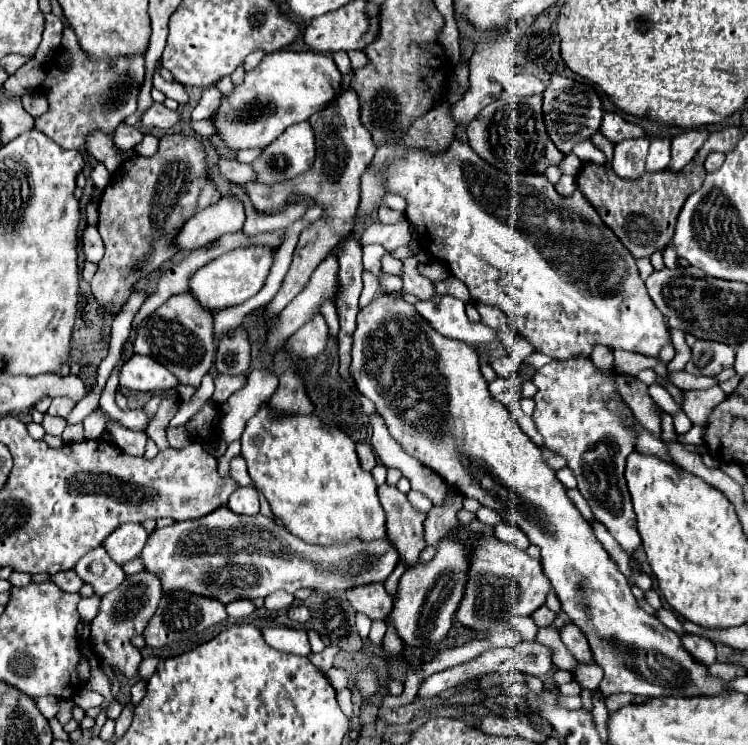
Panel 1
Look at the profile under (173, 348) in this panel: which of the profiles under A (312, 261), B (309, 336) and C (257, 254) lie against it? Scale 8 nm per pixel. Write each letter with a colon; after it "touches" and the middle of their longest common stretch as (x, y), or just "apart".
A: apart
B: apart
C: touches (199, 303)

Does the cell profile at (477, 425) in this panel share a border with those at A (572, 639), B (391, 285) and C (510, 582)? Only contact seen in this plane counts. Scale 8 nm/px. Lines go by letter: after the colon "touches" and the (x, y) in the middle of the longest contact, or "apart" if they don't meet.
A: touches (585, 638)
B: touches (389, 293)
C: touches (544, 574)

